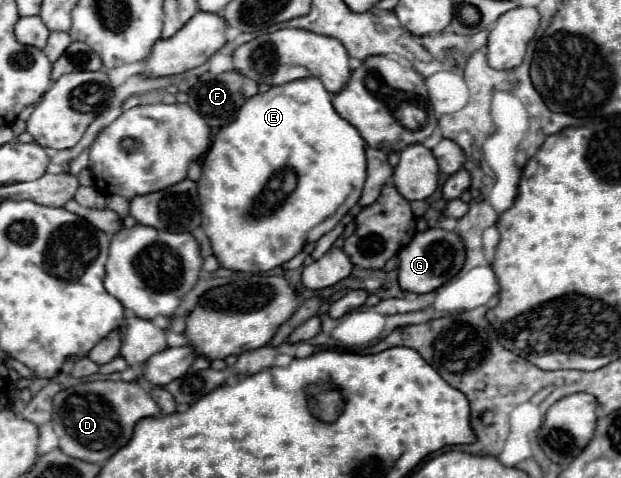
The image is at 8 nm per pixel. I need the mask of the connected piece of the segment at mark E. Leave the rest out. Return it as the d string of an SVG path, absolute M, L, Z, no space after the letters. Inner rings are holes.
M317 77L291 83L295 85L271 87L247 99L237 119L215 135L205 155L203 177L197 181L203 217L201 227L211 241L213 255L225 269L259 273L287 263L305 243L317 241L337 225L325 221L339 211L355 187L363 187L365 183L365 141L359 131L337 115L329 91ZM289 171L297 179L295 189L291 193L281 193L281 181Z

